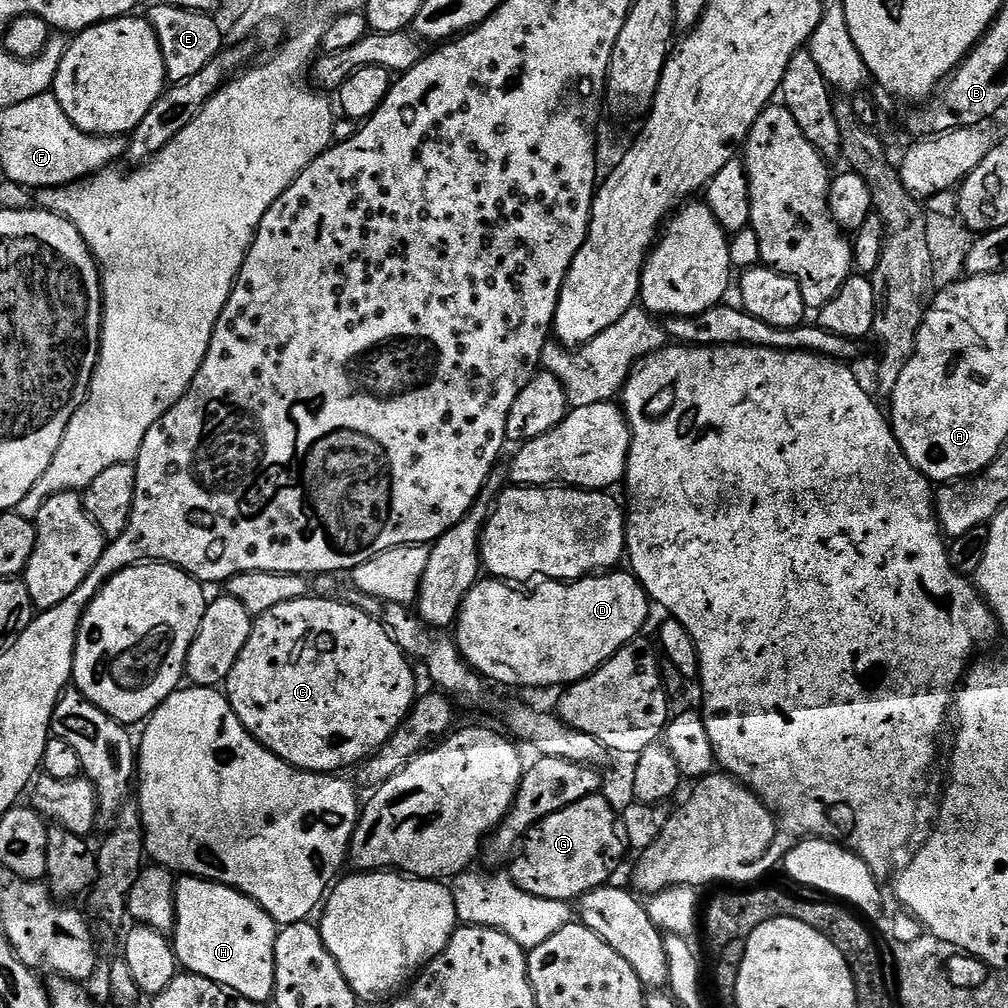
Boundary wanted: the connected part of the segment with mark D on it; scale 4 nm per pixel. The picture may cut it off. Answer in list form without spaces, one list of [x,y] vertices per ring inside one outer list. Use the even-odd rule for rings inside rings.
[[[609,570],[603,574],[593,574],[585,576],[582,580],[575,582],[544,582],[537,592],[515,592],[511,583],[498,580],[495,578],[481,579],[470,590],[470,594],[466,594],[466,598],[460,607],[460,614],[456,618],[454,625],[454,639],[456,649],[461,656],[467,660],[470,667],[476,669],[481,676],[489,681],[500,684],[517,684],[520,688],[556,688],[559,684],[563,686],[571,686],[579,683],[580,680],[587,680],[593,676],[595,672],[612,657],[616,656],[620,650],[629,647],[633,643],[632,640],[644,627],[648,624],[648,608],[650,609],[650,601],[648,599],[648,591],[640,585],[640,579],[632,575],[631,571]]]

